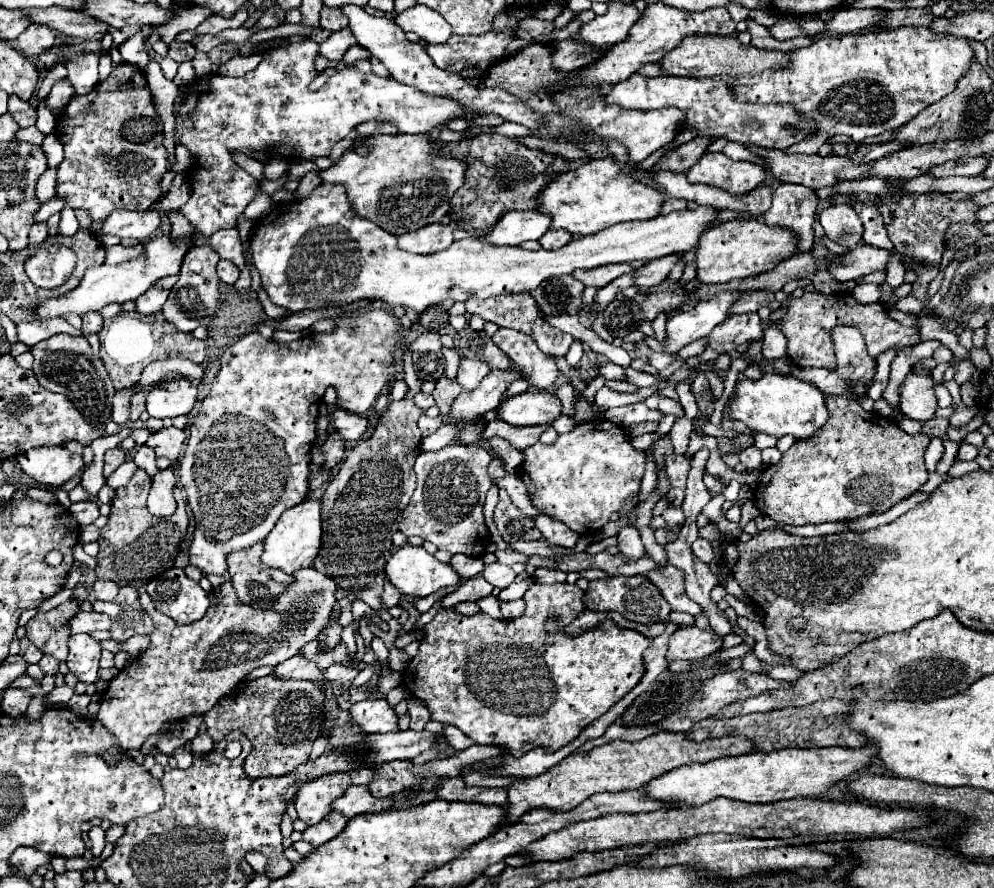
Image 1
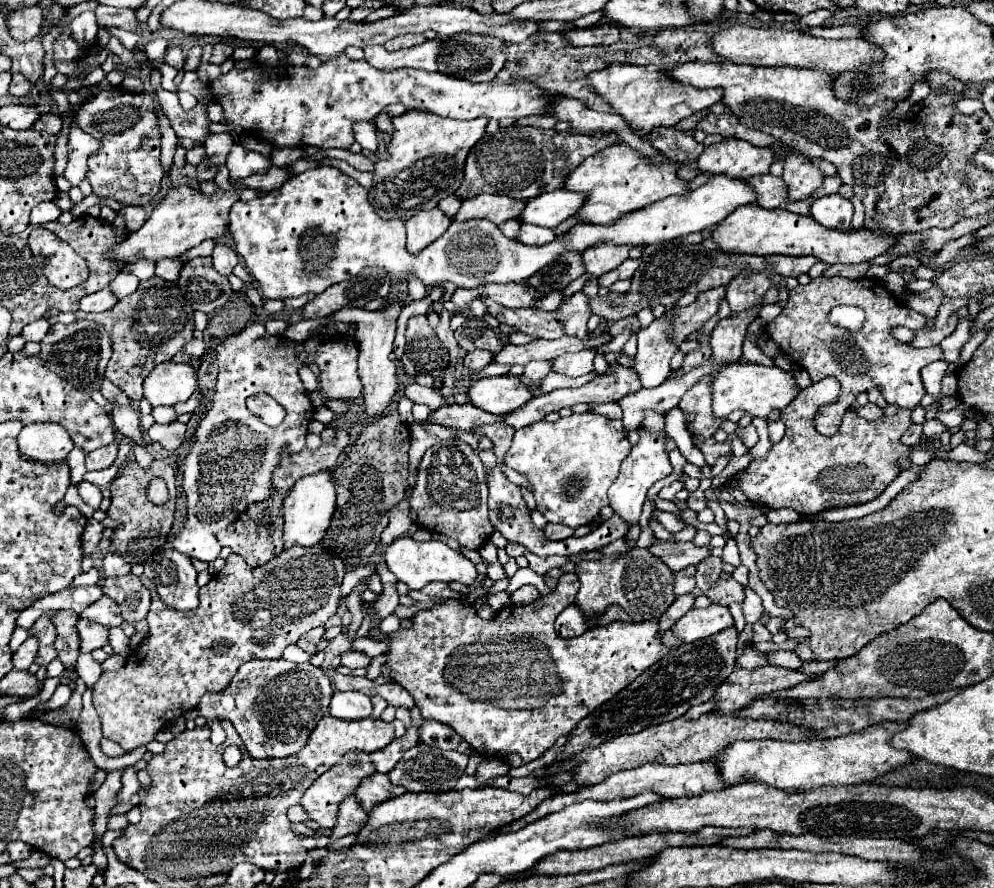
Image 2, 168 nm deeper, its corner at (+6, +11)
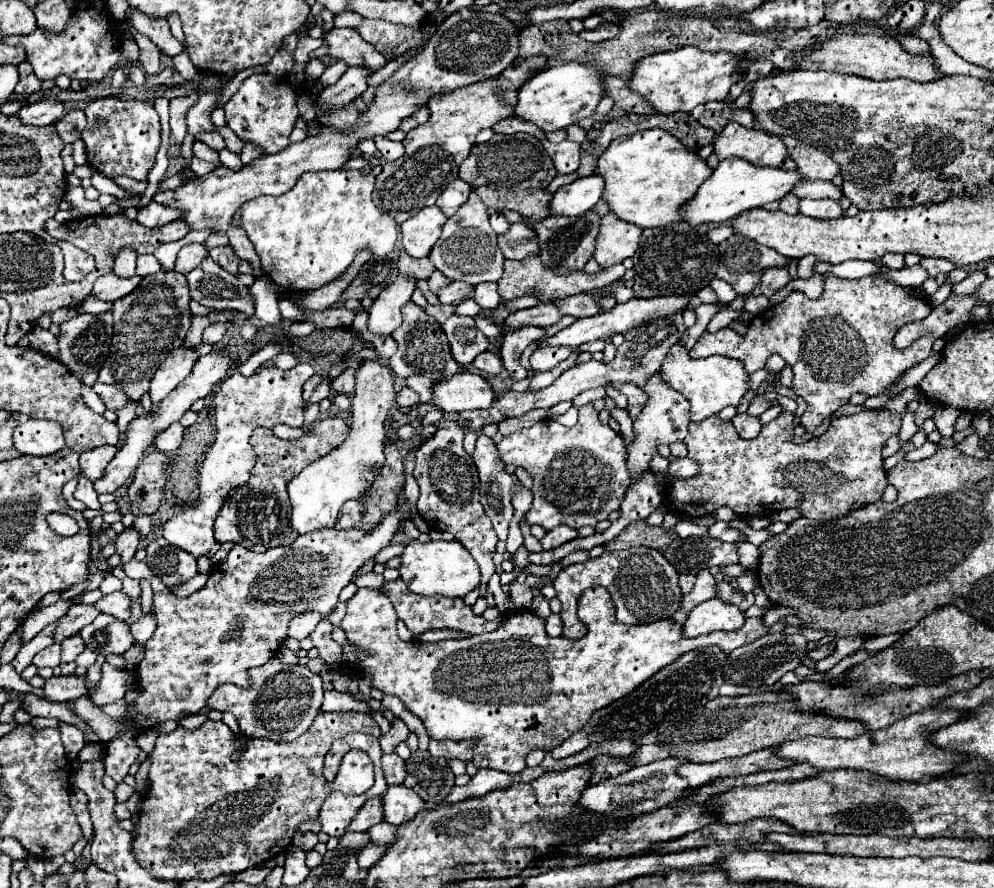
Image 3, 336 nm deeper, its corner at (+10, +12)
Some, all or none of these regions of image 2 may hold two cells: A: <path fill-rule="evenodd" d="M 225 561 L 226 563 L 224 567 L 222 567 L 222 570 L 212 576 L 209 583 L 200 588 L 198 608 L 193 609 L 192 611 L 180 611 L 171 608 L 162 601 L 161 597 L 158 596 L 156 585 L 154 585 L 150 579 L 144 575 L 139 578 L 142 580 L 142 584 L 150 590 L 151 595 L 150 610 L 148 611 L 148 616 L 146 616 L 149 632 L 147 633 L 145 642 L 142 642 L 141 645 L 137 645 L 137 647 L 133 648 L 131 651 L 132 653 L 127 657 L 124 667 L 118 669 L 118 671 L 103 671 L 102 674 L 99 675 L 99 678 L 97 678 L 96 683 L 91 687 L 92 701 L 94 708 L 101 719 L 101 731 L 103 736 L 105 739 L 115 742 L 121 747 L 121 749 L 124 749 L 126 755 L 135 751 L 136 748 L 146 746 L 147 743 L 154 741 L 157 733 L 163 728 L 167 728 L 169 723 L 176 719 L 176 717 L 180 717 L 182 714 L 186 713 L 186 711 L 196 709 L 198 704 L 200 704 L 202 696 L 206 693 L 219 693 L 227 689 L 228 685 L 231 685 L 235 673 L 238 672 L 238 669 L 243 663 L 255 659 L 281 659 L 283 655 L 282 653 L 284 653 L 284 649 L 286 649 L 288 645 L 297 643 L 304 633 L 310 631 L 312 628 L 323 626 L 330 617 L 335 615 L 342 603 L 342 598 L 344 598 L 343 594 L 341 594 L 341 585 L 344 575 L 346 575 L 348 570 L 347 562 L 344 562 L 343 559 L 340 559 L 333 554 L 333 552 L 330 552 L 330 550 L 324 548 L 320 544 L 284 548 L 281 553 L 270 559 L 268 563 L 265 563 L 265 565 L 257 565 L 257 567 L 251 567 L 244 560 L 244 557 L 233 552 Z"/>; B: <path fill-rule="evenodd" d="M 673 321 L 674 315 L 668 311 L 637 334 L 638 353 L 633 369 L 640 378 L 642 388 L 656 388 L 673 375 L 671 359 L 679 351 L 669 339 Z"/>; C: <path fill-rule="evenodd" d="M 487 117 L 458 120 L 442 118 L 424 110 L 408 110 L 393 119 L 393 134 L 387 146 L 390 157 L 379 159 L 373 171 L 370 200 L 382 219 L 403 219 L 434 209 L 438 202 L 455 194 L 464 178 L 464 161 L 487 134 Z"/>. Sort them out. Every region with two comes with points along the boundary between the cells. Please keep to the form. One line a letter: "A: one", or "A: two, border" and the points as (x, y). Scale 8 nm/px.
A: one
B: one
C: one

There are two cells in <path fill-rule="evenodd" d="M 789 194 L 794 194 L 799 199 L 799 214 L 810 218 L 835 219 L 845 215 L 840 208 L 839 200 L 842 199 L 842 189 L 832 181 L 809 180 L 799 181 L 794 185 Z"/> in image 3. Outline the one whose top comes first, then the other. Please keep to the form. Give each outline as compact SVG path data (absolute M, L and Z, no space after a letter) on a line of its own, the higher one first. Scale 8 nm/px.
M809 180L809 181L799 181L794 185L789 194L794 194L798 199L821 199L829 198L836 201L842 199L842 189L832 181L824 180Z
M829 198L799 199L799 214L820 220L841 218L845 212L840 207L839 201Z

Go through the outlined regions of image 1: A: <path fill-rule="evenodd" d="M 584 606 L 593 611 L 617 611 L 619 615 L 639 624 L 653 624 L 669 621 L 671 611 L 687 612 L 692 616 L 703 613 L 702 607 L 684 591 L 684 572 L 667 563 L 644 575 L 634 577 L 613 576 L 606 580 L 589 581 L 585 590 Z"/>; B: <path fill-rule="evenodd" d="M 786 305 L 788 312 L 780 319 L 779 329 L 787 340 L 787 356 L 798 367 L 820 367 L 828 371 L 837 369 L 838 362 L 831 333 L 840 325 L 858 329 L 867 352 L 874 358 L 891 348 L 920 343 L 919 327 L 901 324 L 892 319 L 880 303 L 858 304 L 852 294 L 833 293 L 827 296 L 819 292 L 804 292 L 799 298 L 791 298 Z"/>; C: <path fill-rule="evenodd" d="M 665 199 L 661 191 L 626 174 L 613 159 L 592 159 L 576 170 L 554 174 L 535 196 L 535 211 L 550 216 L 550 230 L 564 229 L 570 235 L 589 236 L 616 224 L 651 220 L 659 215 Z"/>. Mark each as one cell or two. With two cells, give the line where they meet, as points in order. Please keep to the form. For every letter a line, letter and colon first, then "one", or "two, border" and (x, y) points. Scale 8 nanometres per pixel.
A: two, border (642, 575), (658, 589), (671, 610)
B: one
C: one

